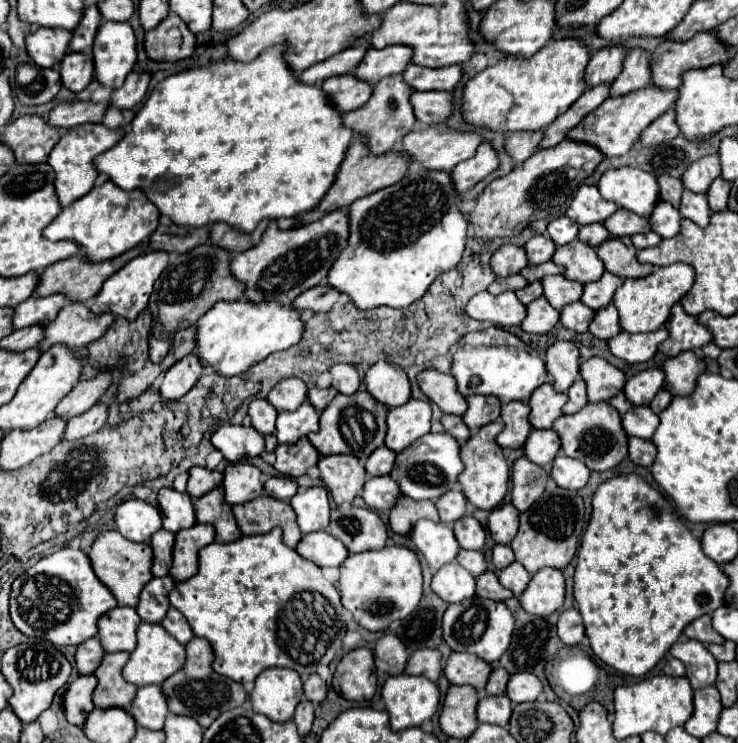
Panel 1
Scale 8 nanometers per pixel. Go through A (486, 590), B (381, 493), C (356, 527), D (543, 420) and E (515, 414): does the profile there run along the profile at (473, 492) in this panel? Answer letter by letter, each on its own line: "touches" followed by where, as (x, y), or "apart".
A: apart
B: apart
C: apart
D: apart
E: touches (497, 435)

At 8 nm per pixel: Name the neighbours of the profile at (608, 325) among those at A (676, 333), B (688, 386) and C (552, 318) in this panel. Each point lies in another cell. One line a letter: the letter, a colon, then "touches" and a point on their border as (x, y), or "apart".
A: apart
B: apart
C: apart

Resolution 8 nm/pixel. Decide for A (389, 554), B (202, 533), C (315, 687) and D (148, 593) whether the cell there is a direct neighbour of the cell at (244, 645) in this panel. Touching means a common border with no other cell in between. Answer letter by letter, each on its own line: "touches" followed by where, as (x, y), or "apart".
A: touches (341, 602)
B: touches (198, 563)
C: touches (310, 675)
D: touches (169, 594)

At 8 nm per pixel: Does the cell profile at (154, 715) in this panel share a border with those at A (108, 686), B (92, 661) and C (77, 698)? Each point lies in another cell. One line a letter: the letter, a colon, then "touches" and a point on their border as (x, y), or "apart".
A: touches (133, 698)
B: apart
C: apart

